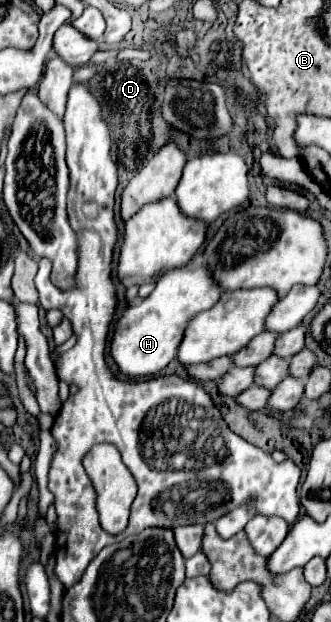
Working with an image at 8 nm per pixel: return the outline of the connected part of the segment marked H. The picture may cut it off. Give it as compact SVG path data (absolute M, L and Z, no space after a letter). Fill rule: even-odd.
M184 266L162 274L152 294L140 304L136 302L134 306L128 306L114 326L110 356L118 370L128 378L146 378L160 372L164 366L168 366L170 360L176 358L176 344L180 344L180 338L184 336L188 318L200 310L208 310L218 302L220 294L222 290L216 288L212 278L208 278L208 270L204 270L204 266L196 270Z

